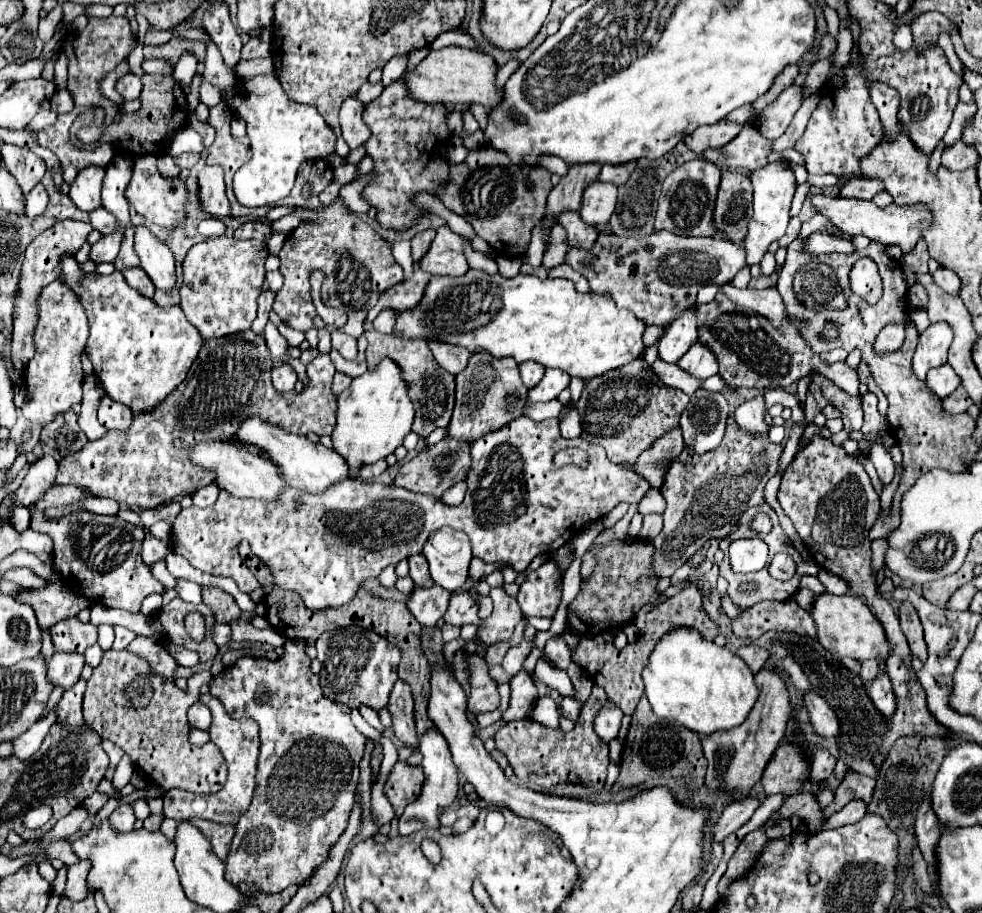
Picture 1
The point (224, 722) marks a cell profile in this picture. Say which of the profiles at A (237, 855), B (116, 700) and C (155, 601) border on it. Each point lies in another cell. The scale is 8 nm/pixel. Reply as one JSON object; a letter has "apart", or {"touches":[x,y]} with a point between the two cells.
{"A":{"touches":[258,747]},"B":{"touches":[225,765]},"C":"apart"}

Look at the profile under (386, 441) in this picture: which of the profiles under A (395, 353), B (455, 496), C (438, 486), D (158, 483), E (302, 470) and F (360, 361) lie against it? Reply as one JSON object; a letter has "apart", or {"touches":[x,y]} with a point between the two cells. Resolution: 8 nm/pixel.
{"A":{"touches":[406,383]},"B":"apart","C":"apart","D":{"touches":[336,416]},"E":{"touches":[344,458]},"F":{"touches":[359,374]}}

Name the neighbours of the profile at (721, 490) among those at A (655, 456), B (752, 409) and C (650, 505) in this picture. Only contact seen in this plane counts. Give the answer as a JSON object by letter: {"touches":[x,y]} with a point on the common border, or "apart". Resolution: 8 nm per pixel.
{"A":{"touches":[667,466]},"B":{"touches":[745,430]},"C":{"touches":[664,498]}}

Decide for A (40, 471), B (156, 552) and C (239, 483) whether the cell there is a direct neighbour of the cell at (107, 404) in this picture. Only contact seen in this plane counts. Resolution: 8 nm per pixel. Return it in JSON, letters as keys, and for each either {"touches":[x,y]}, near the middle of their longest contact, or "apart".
{"A":"apart","B":"apart","C":"apart"}

